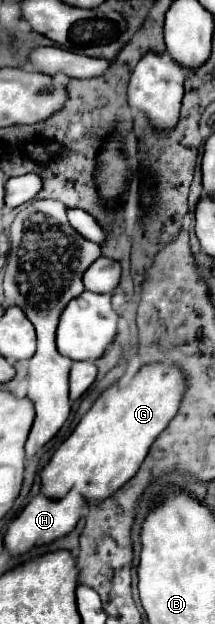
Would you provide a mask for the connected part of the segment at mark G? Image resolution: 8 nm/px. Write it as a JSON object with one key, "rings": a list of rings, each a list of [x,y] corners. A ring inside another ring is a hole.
{"rings":[[[175,364],[143,366],[133,376],[129,386],[119,388],[117,384],[113,384],[111,388],[107,388],[95,400],[91,410],[81,418],[81,422],[71,432],[71,436],[53,452],[51,460],[43,466],[43,470],[41,470],[41,494],[45,494],[47,498],[61,500],[71,490],[77,490],[89,506],[97,506],[99,502],[109,498],[109,494],[115,494],[115,490],[119,490],[139,470],[143,458],[147,456],[149,446],[163,432],[163,428],[169,424],[169,420],[175,416],[179,402],[183,398],[183,392],[185,392],[185,376],[183,376],[181,368],[177,368]]]}

